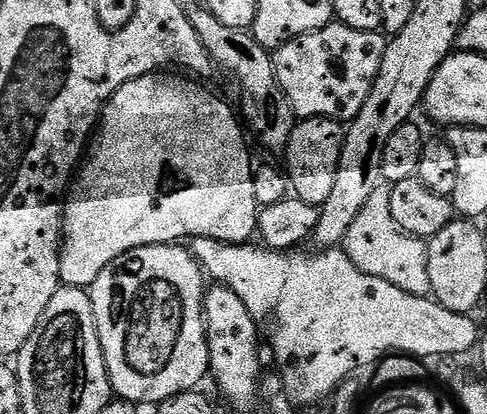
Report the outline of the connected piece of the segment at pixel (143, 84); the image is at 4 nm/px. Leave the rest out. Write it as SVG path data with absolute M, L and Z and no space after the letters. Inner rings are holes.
M178 73L141 75L120 85L102 108L92 150L64 200L60 277L65 286L88 289L109 263L137 247L200 237L221 243L249 243L255 238L260 208L252 190L255 164L250 163L247 132L235 108L181 77L186 78Z

